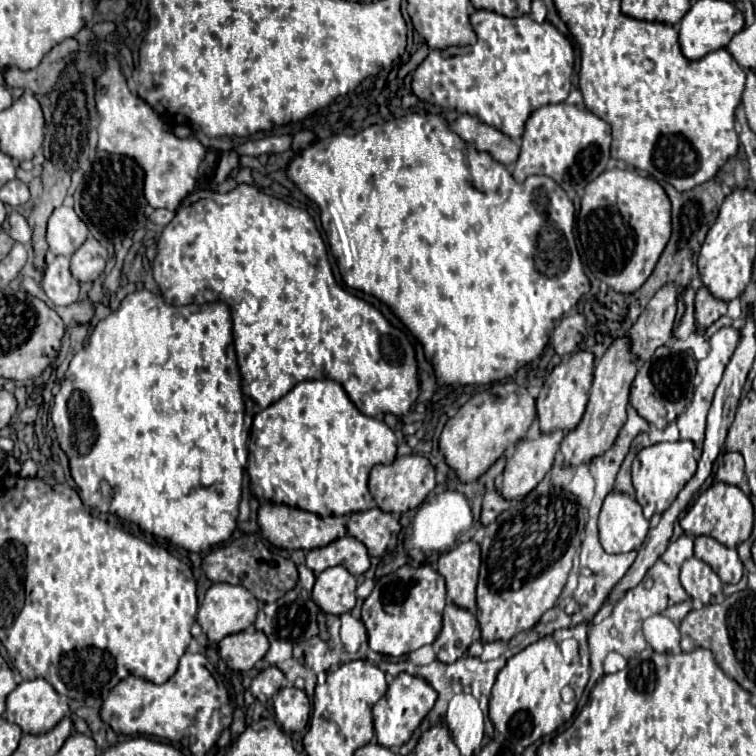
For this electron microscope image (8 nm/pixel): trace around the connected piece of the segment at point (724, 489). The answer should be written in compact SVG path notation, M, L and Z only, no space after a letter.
M715 482L709 490L705 490L703 494L699 494L699 498L695 500L695 504L689 508L689 512L685 514L685 518L679 520L681 528L685 532L691 532L693 536L711 536L715 540L719 540L721 544L735 548L737 544L745 542L751 534L753 528L753 504L749 500L749 496L745 492L741 492L737 486L733 484L725 484L725 482Z

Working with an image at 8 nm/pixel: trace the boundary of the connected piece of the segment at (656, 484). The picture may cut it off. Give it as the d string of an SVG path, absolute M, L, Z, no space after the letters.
M677 440L677 442L659 442L653 446L643 448L633 460L632 484L635 488L635 498L643 506L643 514L649 520L655 512L663 512L675 500L679 490L689 482L693 472L697 470L697 460L693 456L693 442L691 440Z

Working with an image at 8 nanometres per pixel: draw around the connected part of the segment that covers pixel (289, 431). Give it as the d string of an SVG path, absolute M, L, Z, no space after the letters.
M305 380L253 418L247 472L255 496L319 516L345 516L371 508L373 498L367 488L369 472L377 464L391 464L395 456L397 438L393 430L385 422L359 412L341 384L333 380Z

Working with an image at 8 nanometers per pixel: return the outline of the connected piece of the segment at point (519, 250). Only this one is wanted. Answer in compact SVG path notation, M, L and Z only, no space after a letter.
M407 114L403 118L389 120L381 126L369 126L357 132L355 136L329 136L297 154L287 166L287 174L299 186L299 190L321 208L321 225L329 238L331 254L337 258L343 282L353 290L361 290L379 298L393 310L393 314L421 342L425 358L431 362L437 376L437 384L441 388L457 384L489 384L513 376L519 368L539 358L539 354L549 342L551 330L567 312L567 300L571 298L573 308L577 306L577 300L585 292L589 292L589 278L583 272L573 238L575 208L573 202L567 198L565 190L545 176L533 176L533 180L517 184L503 164L497 164L487 152L477 152L473 146L465 144L437 114Z

